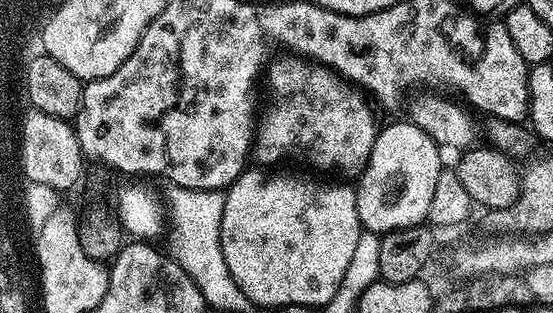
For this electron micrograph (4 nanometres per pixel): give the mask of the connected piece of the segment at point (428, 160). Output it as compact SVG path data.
M411 121L381 126L376 133L370 161L358 176L354 190L358 201L360 226L365 231L383 233L423 224L428 218L434 185L442 170L441 148Z

